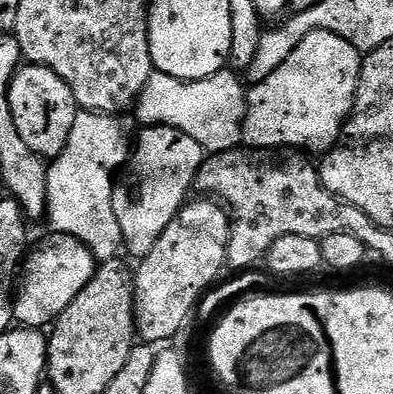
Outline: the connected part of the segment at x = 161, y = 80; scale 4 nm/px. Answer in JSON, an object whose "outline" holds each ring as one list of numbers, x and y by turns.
{"outline":[[225,68,205,80,196,82,170,78,168,74,152,73,139,93,133,114,139,117,140,127,168,126,193,136,208,155,229,152,243,141,247,90,244,79,240,75,239,78,231,68]]}

